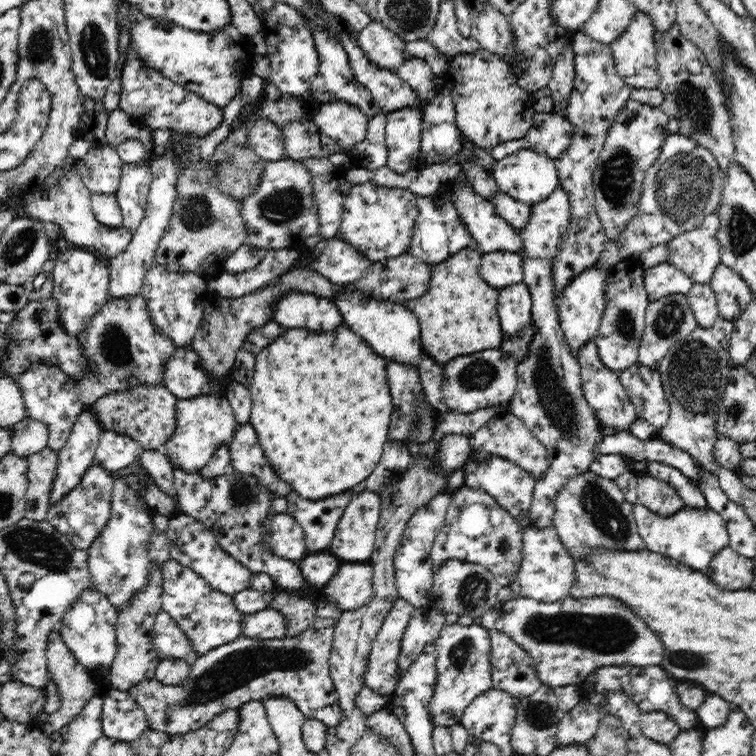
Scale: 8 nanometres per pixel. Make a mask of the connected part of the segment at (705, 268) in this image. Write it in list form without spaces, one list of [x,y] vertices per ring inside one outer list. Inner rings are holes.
[[[717,210],[712,214],[708,214],[708,216],[704,216],[702,223],[695,229],[682,232],[683,234],[676,236],[667,243],[668,262],[686,273],[692,279],[692,282],[710,285],[715,268],[718,268],[721,263],[720,246],[717,238],[718,228],[720,228],[720,218]]]

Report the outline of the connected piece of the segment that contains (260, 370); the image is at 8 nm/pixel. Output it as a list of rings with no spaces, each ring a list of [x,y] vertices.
[[[345,323],[330,332],[305,328],[285,329],[255,358],[248,390],[252,406],[249,422],[256,431],[270,467],[296,494],[320,500],[351,491],[368,478],[381,460],[394,405],[387,383],[388,360],[377,355]]]

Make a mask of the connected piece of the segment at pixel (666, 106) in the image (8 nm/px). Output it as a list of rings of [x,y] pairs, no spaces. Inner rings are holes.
[[[677,23],[664,35],[662,42],[656,45],[656,50],[657,71],[660,75],[659,89],[664,93],[661,109],[670,119],[675,118],[678,121],[680,134],[705,146],[716,157],[721,173],[726,173],[730,164],[736,161],[732,125],[725,102],[718,100],[721,93],[720,84],[707,66],[703,52],[678,31]],[[692,60],[698,60],[698,64],[702,66],[702,71],[697,75],[690,73],[688,68]]]

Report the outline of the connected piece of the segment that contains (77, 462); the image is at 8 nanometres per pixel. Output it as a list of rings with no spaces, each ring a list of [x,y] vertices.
[[[90,408],[83,410],[71,426],[72,430],[66,444],[57,451],[58,467],[57,473],[52,485],[50,494],[50,504],[56,503],[57,500],[68,496],[69,492],[80,485],[83,474],[92,466],[95,465],[94,458],[96,448],[98,446],[101,434],[103,433],[102,425],[96,418],[96,415]]]

